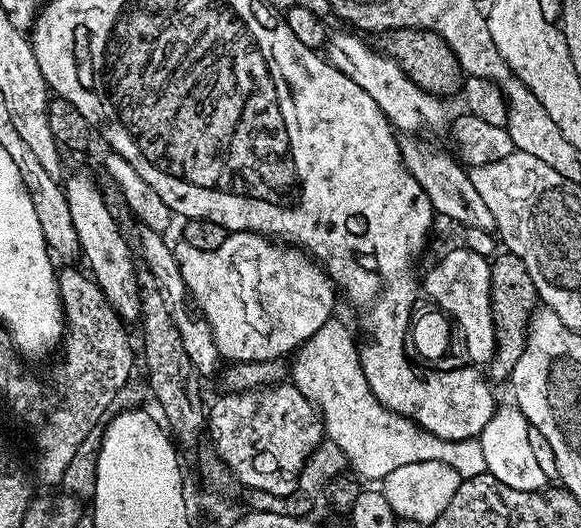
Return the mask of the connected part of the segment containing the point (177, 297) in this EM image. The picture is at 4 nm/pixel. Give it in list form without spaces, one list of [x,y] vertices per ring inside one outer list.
[[[144,226],[137,228],[137,235],[137,258],[140,260],[141,266],[149,271],[154,279],[154,287],[160,293],[161,300],[164,301],[168,317],[172,317],[172,325],[176,325],[176,333],[180,333],[180,341],[184,345],[184,353],[188,353],[188,361],[192,361],[199,376],[206,378],[214,373],[216,375],[223,366],[224,360],[218,352],[218,346],[212,337],[209,325],[206,324],[205,319],[196,317],[195,308],[192,306],[192,300],[179,271],[177,254],[172,250],[172,247],[170,251],[169,245],[166,244],[167,236]]]

